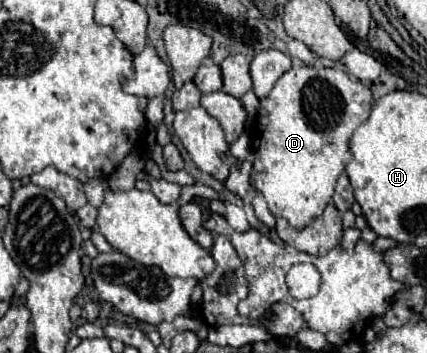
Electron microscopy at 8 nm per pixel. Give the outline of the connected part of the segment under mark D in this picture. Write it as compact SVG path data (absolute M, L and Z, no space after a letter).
M311 65L291 67L285 71L269 97L261 99L257 113L257 133L253 135L253 169L255 169L255 189L263 193L267 205L275 217L283 217L297 231L307 227L317 219L325 205L335 193L335 183L351 161L349 141L355 127L367 121L373 107L371 89L359 81L351 81L345 71L337 69L315 69Z

